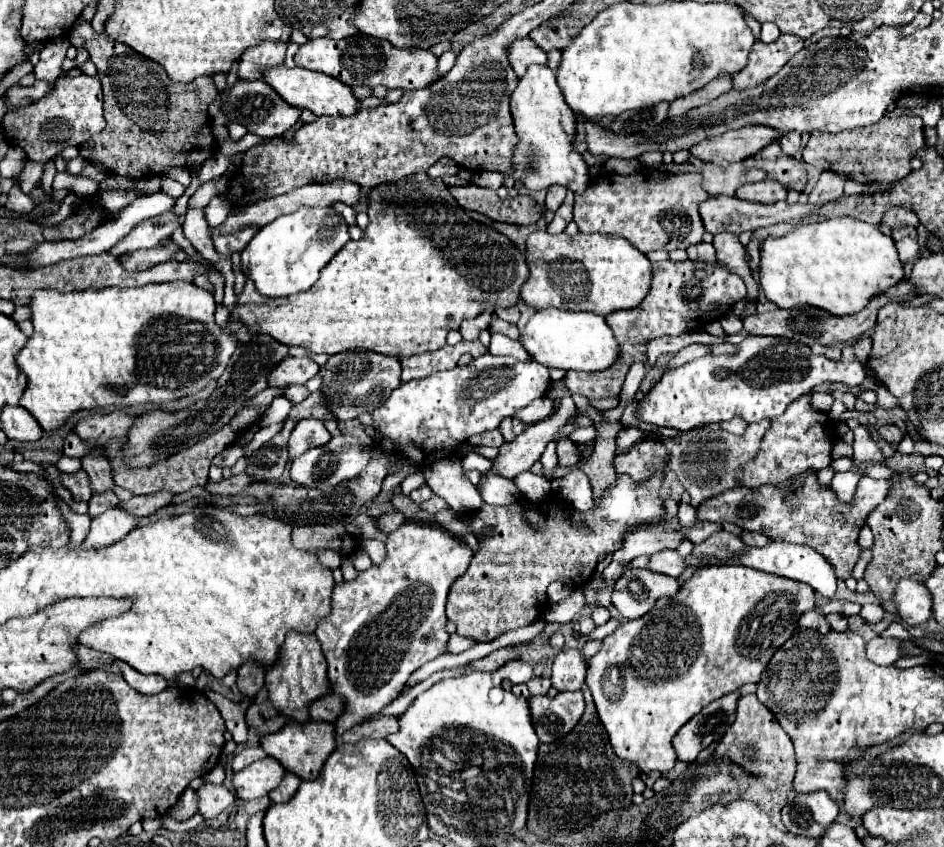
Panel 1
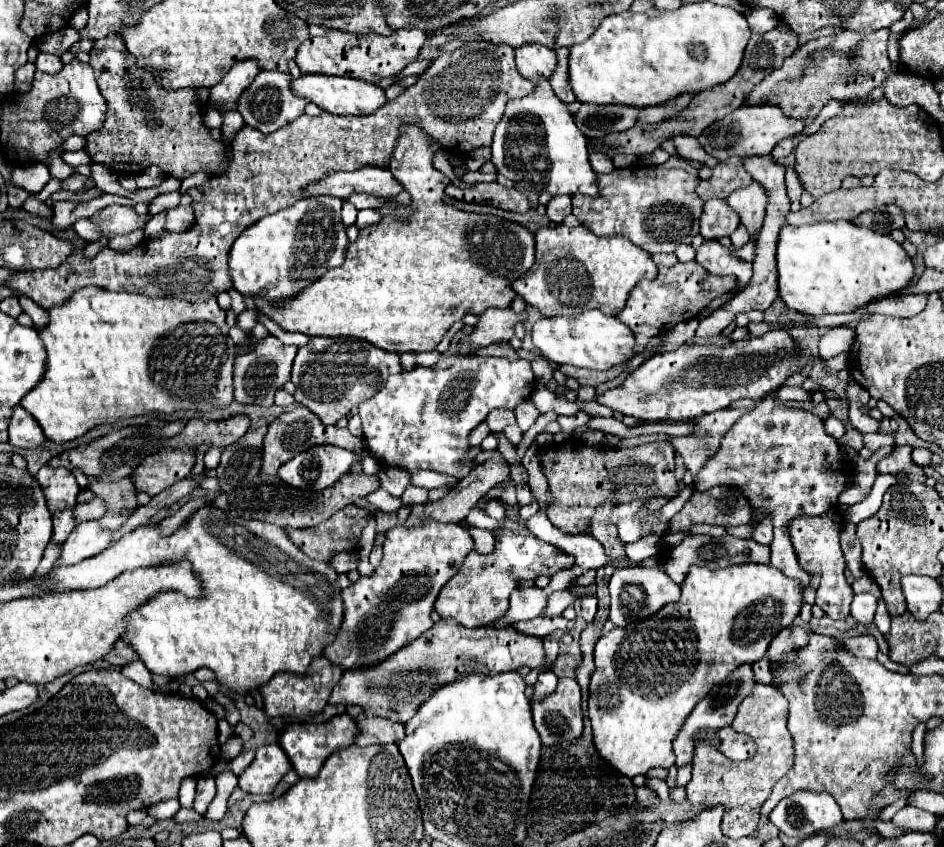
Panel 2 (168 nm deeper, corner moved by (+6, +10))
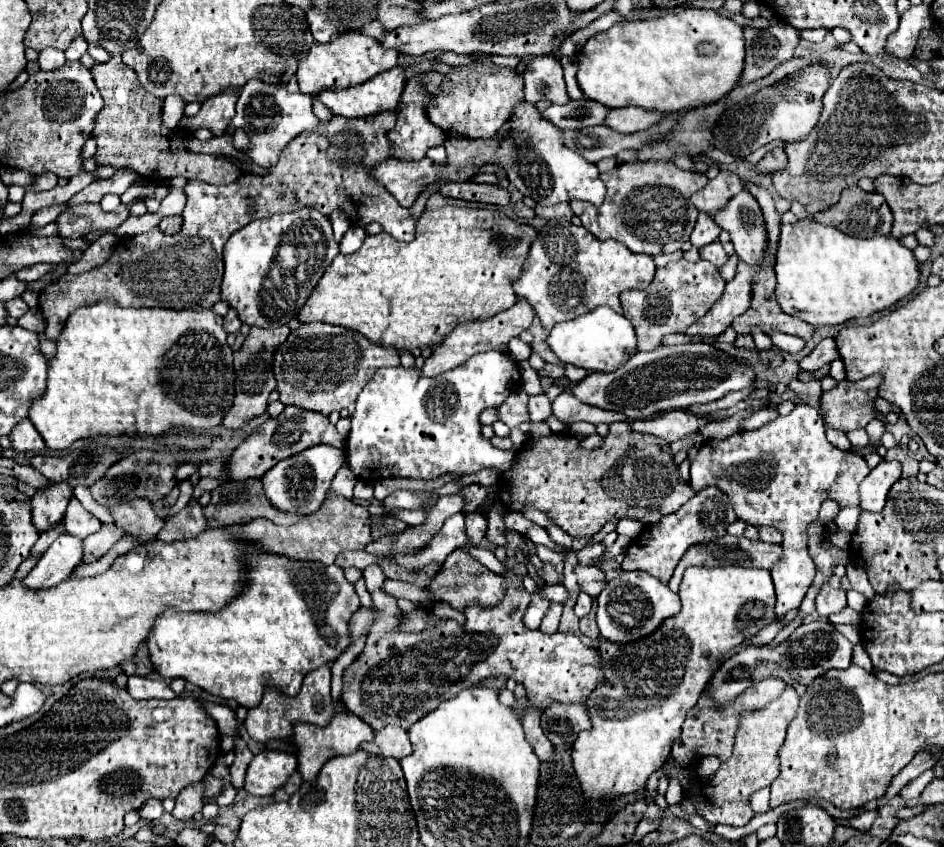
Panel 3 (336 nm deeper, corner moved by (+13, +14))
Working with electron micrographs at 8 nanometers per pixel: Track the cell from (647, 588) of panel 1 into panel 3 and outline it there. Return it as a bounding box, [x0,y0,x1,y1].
[597,572,681,642]

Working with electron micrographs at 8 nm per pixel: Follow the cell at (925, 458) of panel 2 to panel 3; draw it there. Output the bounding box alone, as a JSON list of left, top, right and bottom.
[861,460,901,512]

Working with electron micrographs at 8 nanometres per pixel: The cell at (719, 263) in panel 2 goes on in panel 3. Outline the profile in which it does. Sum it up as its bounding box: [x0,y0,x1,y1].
[699,240,729,268]

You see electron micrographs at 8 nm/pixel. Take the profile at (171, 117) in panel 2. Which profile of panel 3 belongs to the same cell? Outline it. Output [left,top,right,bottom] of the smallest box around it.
[91,54,241,184]

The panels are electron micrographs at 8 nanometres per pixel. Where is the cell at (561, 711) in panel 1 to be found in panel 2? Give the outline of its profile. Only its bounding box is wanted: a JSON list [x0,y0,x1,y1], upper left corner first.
[532,678,584,746]

